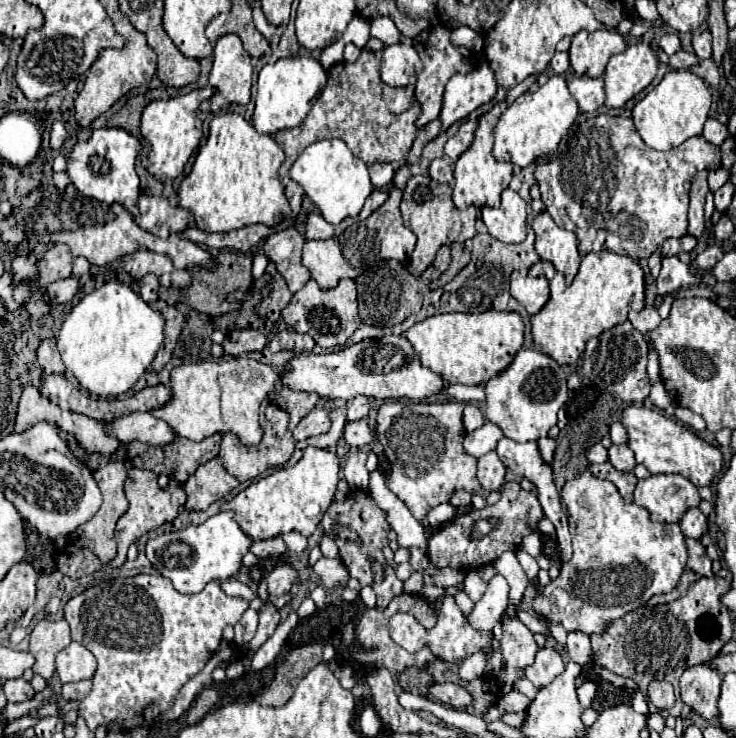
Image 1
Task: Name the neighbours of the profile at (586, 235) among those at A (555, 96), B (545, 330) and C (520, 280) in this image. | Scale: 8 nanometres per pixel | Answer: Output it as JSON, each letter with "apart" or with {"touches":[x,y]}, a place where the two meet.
{"A":{"touches":[571,130]},"B":{"touches":[612,252]},"C":"apart"}

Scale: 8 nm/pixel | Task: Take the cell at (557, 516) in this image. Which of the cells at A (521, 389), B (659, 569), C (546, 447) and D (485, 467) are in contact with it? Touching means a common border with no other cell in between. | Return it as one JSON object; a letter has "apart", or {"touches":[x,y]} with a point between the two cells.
{"A":{"touches":[519,441]},"B":{"touches":[568,528]},"C":{"touches":[541,455]},"D":{"touches":[501,460]}}

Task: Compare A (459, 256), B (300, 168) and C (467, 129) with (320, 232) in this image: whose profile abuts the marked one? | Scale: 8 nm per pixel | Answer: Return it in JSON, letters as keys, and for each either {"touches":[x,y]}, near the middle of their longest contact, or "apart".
{"A":"apart","B":{"touches":[326,219]},"C":"apart"}

